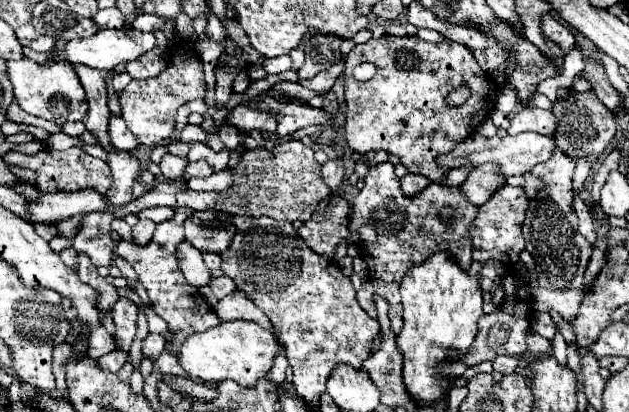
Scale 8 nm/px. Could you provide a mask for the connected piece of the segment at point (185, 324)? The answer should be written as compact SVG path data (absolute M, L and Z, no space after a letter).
M178 207L176 213L174 213L174 219L158 224L152 240L144 247L134 245L130 241L120 241L116 245L116 253L122 259L126 259L134 267L134 271L138 273L140 283L148 291L148 297L150 297L154 313L160 315L168 323L170 331L174 333L174 343L170 347L170 351L174 355L180 353L180 345L184 343L184 339L188 335L192 335L196 331L206 331L206 329L210 329L210 327L220 323L220 319L208 307L208 303L202 299L202 295L198 293L198 297L196 297L196 287L192 287L186 281L186 277L184 277L178 266L176 258L177 246L185 239L182 223L192 213L194 213L194 209Z

